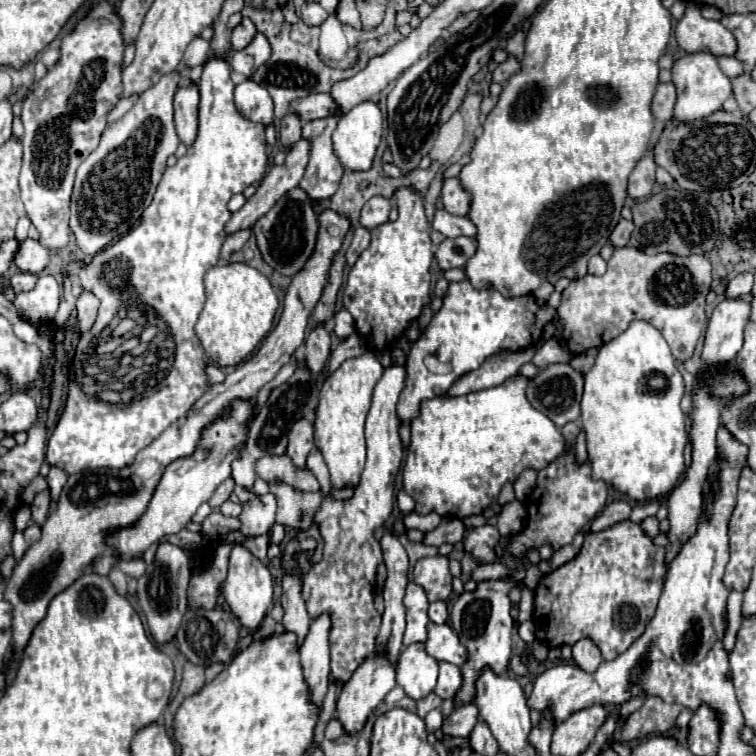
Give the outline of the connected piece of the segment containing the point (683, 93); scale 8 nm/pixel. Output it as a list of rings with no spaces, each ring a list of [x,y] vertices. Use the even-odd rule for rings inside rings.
[[[696,52],[696,54],[686,54],[678,58],[672,66],[672,84],[678,94],[678,100],[672,112],[674,122],[696,122],[696,118],[704,118],[720,110],[724,100],[732,94],[730,78],[720,70],[716,58],[708,52]]]

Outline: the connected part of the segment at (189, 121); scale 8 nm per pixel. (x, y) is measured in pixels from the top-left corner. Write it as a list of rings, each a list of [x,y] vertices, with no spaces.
[[[198,86],[178,88],[174,96],[174,118],[176,118],[176,132],[182,144],[192,146],[196,140],[196,126],[198,126]]]

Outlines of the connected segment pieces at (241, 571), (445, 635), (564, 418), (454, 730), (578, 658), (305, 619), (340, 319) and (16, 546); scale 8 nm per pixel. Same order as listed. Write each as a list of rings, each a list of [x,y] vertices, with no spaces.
[[[234,546],[232,556],[230,556],[230,568],[228,568],[228,578],[224,582],[222,594],[232,610],[232,614],[236,614],[238,622],[242,628],[246,630],[258,630],[260,624],[266,620],[270,608],[272,608],[272,596],[274,596],[274,588],[272,588],[272,576],[268,572],[268,568],[250,554],[248,548],[244,546]]]
[[[428,624],[428,638],[424,642],[426,652],[436,660],[462,666],[466,660],[466,648],[460,644],[458,634],[448,624]]]
[[[550,364],[528,386],[530,404],[546,414],[558,428],[580,418],[584,378],[570,364]]]
[[[474,704],[458,706],[456,710],[452,710],[452,714],[448,718],[444,718],[442,734],[446,738],[468,736],[472,732],[472,728],[474,728],[476,722],[478,722],[478,710],[476,710]]]
[[[580,640],[578,644],[574,644],[572,646],[572,658],[584,672],[596,670],[596,666],[600,666],[600,662],[602,662],[600,650],[590,640]]]
[[[284,576],[282,588],[284,588],[284,594],[282,594],[284,632],[294,632],[298,636],[296,646],[302,646],[302,642],[308,634],[308,628],[310,628],[310,616],[306,612],[304,600],[300,596],[300,588],[302,588],[300,576]]]
[[[345,308],[334,315],[334,322],[334,332],[341,340],[346,339],[354,332],[354,320]]]
[[[16,532],[16,534],[14,534],[14,540],[12,540],[12,550],[14,550],[14,560],[16,560],[16,562],[24,556],[26,548],[28,548],[28,542],[24,540],[22,532]]]

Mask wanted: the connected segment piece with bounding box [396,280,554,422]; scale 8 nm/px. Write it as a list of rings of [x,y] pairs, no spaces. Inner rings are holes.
[[[468,280],[452,282],[442,300],[442,308],[434,314],[430,326],[422,332],[418,342],[410,348],[406,358],[406,386],[400,392],[396,414],[400,422],[410,422],[420,412],[420,402],[426,398],[442,396],[456,382],[456,378],[480,368],[480,364],[500,350],[520,350],[540,342],[542,328],[554,318],[554,310],[538,306],[534,296],[504,298],[492,288],[476,290]],[[436,354],[442,362],[452,362],[450,374],[432,374],[424,366],[424,356]]]

